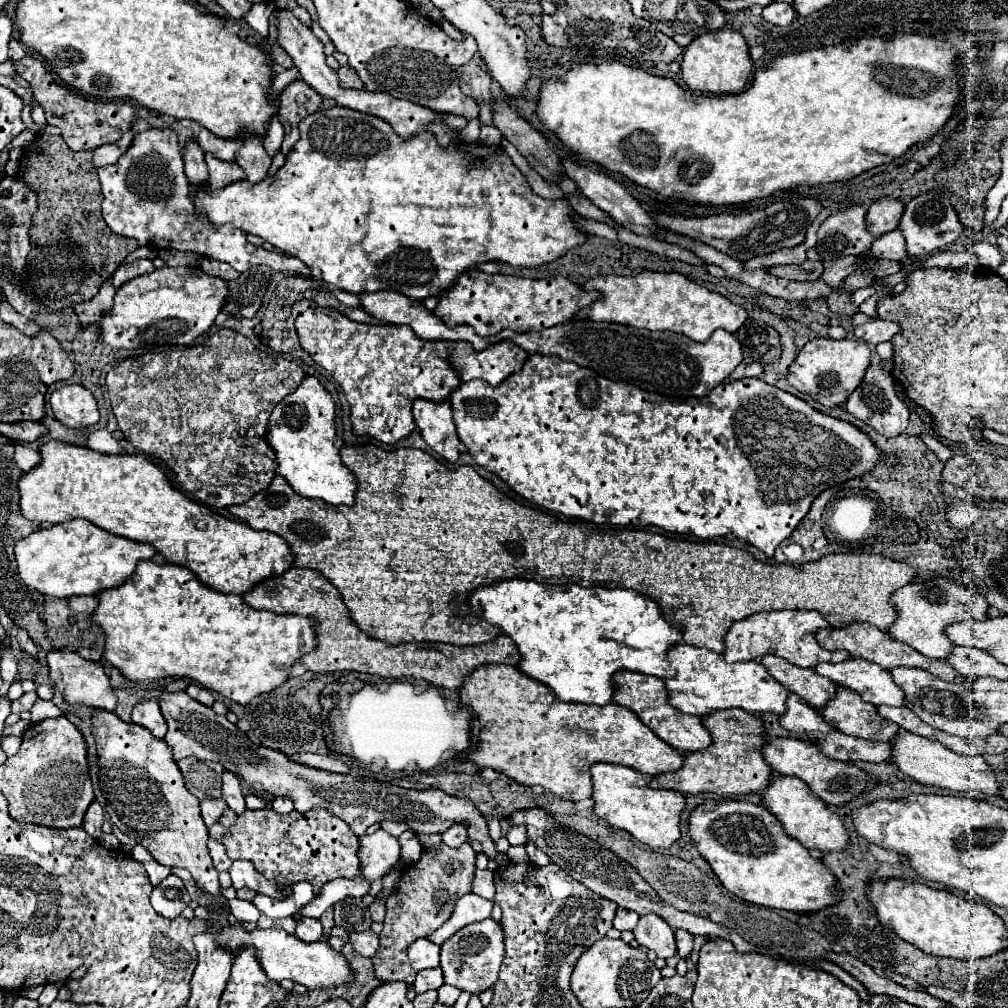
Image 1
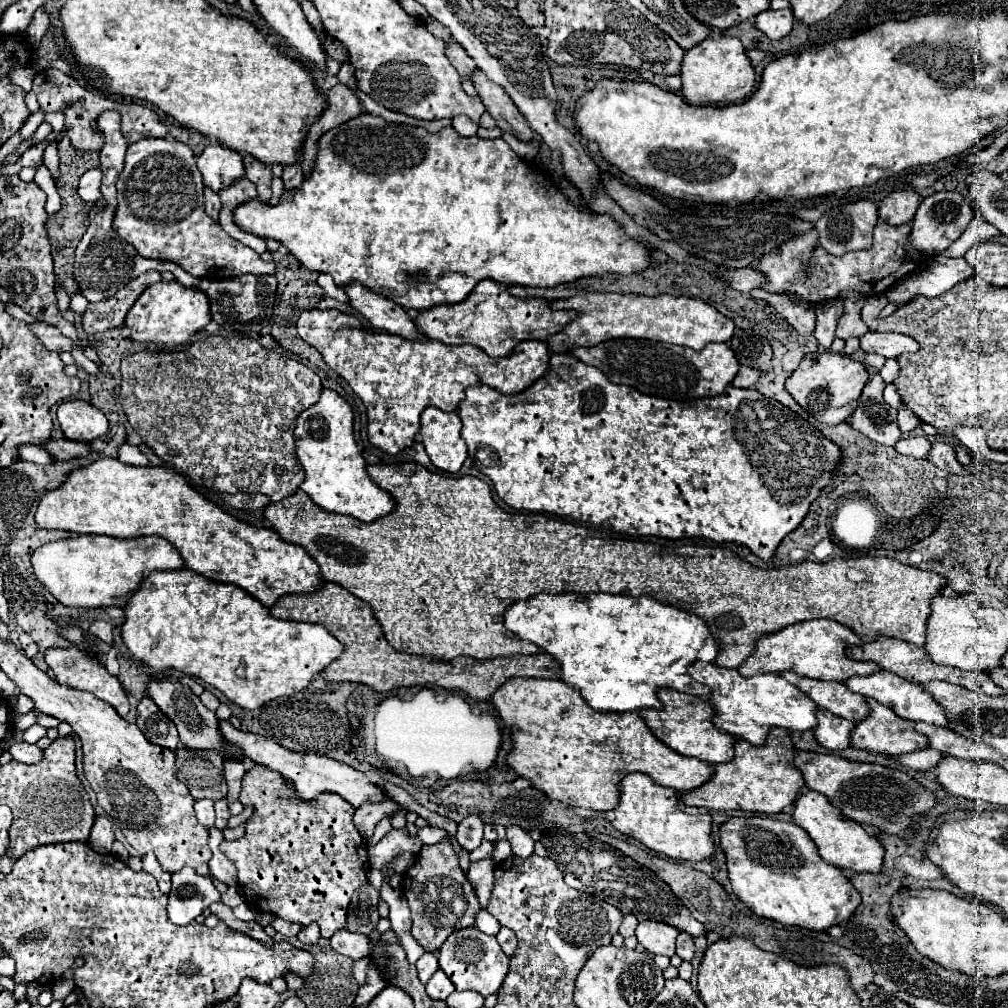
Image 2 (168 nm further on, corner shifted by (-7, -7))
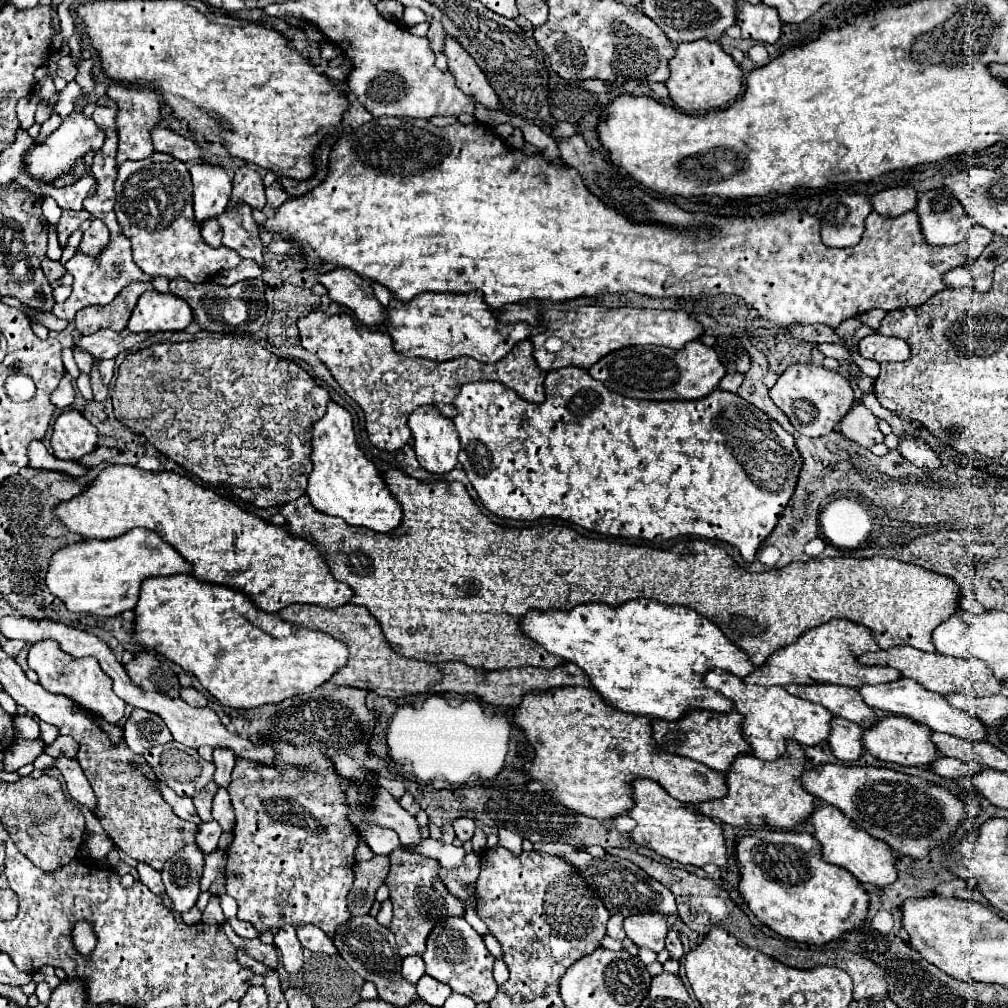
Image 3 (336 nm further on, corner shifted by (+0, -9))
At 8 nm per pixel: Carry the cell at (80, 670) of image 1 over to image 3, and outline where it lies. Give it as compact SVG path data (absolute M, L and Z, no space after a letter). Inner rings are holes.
M51 639L33 643L33 645L29 647L27 661L29 661L29 667L39 675L39 683L41 683L47 691L57 693L57 695L65 695L65 697L73 699L75 703L83 705L85 709L103 715L105 721L109 721L109 723L119 723L119 719L123 717L123 711L125 711L125 705L127 705L127 703L113 693L111 679L101 671L99 663L97 663L93 657L85 657L85 659L67 657L67 653L63 653L63 651L57 649L57 647L59 647L59 645L55 645L55 641L51 641Z

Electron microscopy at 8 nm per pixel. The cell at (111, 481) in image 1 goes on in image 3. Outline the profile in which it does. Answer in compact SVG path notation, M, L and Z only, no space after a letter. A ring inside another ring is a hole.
M107 465L99 477L75 499L55 507L55 515L73 531L85 539L113 539L135 527L145 527L155 531L165 539L175 551L179 551L191 565L197 579L241 589L251 597L251 601L267 613L277 613L293 603L313 603L325 609L337 609L351 601L351 587L339 583L321 553L313 543L287 533L287 529L265 523L261 517L243 511L231 499L217 495L215 491L197 485L185 475L171 471L151 473L131 465Z

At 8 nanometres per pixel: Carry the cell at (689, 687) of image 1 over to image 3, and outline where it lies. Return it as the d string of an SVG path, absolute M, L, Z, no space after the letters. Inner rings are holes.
M713 669L705 675L705 685L713 691L723 693L725 697L733 699L735 711L739 711L743 719L743 735L747 737L749 745L753 747L753 755L765 761L775 761L785 753L785 741L793 739L801 745L819 745L827 741L831 733L831 719L833 713L827 711L823 705L807 703L799 697L789 695L783 687L759 687L749 685L743 679L735 677L733 673Z

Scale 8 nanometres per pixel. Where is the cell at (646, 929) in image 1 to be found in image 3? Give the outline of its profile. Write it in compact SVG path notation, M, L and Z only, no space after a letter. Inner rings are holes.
M641 913L625 917L623 921L627 937L639 945L649 947L655 953L659 953L665 947L665 935L667 935L667 917L661 913Z

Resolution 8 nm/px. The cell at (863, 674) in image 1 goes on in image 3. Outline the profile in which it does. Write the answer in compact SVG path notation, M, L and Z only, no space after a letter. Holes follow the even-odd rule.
M899 679L895 683L881 683L881 685L863 685L859 689L859 693L869 707L913 719L921 725L931 727L933 731L949 733L949 735L955 735L955 737L961 737L967 741L983 741L985 739L985 725L981 723L979 717L973 717L957 707L951 707L943 695L923 689L923 685L919 685L913 679Z

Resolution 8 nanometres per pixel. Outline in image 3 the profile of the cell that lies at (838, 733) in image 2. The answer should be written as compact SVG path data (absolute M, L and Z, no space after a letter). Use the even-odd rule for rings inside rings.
M835 717L831 721L831 737L829 737L829 745L831 751L837 759L843 761L855 761L863 755L863 729L847 719L839 719Z

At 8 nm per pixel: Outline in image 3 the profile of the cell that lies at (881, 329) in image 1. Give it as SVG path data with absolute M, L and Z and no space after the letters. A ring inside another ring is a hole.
M881 333L863 337L859 341L859 353L865 359L873 359L877 363L883 361L907 361L909 359L909 345L897 337L885 337Z

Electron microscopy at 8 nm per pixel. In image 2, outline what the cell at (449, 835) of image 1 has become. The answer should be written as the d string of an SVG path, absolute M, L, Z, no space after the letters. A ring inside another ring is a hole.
M468 815L458 823L456 839L466 851L474 851L482 843L482 819L478 815Z

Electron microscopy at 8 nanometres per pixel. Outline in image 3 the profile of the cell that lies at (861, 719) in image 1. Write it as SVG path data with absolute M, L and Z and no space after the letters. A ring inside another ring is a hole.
M879 713L879 723L873 725L871 729L865 729L863 743L865 743L865 749L881 761L899 763L899 765L907 765L907 767L929 767L937 759L941 759L943 753L933 745L933 741L931 741L933 731L931 729L927 731L927 729L929 729L927 725L919 725L907 717Z

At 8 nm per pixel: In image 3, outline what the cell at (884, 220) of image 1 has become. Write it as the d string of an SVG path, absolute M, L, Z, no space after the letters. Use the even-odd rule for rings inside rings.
M913 187L883 189L871 197L871 203L873 203L873 209L883 217L897 217L901 213L915 209L917 191Z

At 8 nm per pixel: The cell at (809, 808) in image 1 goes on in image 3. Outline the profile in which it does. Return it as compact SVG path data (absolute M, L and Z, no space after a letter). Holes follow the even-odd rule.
M817 805L815 813L811 815L811 823L815 827L813 837L817 841L821 841L821 849L823 849L823 857L825 861L845 867L849 873L853 873L853 877L861 883L871 883L875 887L885 887L891 885L897 879L897 857L893 853L893 849L889 849L887 843L871 837L867 831L863 831L861 827L857 827L849 817L845 817L837 807L833 805Z

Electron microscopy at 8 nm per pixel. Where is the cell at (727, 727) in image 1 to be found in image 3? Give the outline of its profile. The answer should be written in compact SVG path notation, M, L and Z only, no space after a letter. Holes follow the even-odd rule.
M787 741L787 751L777 761L763 761L755 755L739 755L727 773L727 797L699 803L699 811L711 819L719 819L733 827L767 825L773 829L789 831L809 819L817 807L817 799L801 785L805 761L805 751L795 741Z

